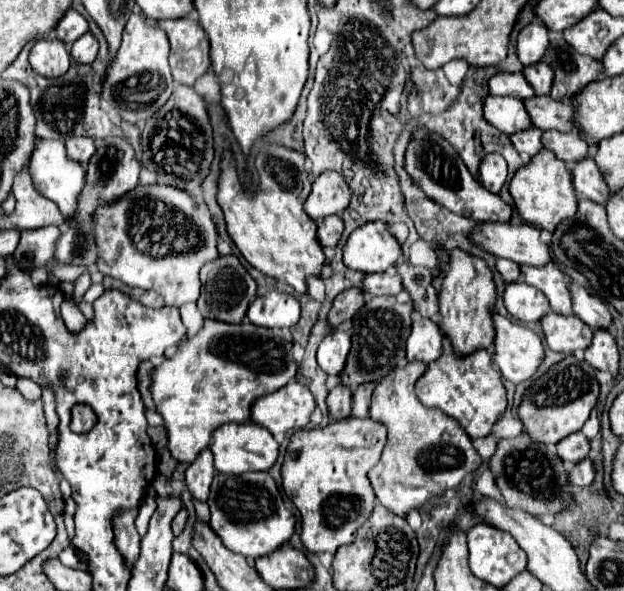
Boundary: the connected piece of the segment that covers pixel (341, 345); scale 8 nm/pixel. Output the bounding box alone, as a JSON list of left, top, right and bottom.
[318,330,350,376]

